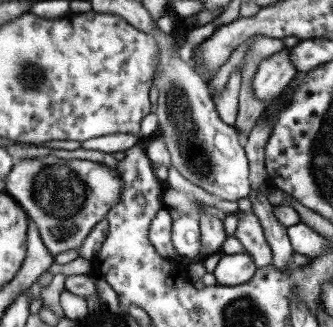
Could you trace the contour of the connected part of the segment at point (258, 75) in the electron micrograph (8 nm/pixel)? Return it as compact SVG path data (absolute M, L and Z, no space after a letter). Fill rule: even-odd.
M288 48L262 59L254 73L251 87L254 96L264 103L270 103L272 98L279 96L290 81L298 75L290 62Z

